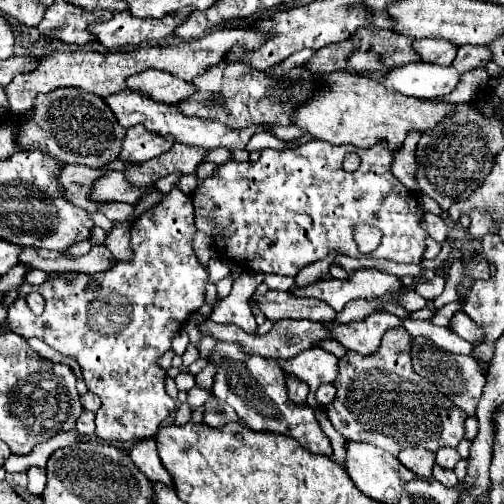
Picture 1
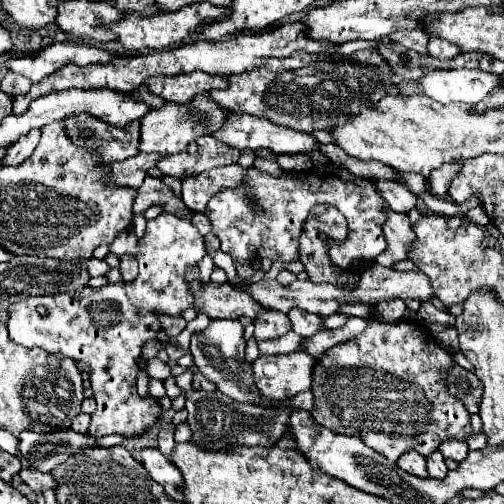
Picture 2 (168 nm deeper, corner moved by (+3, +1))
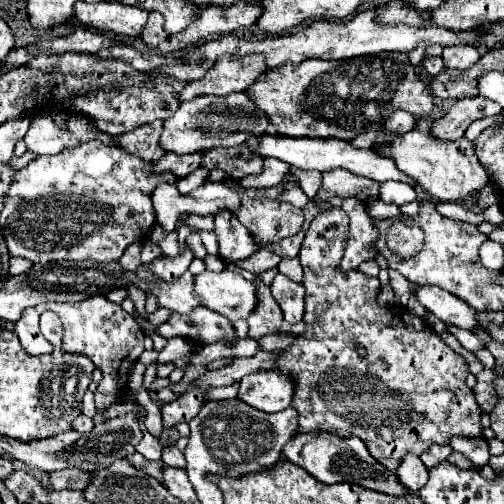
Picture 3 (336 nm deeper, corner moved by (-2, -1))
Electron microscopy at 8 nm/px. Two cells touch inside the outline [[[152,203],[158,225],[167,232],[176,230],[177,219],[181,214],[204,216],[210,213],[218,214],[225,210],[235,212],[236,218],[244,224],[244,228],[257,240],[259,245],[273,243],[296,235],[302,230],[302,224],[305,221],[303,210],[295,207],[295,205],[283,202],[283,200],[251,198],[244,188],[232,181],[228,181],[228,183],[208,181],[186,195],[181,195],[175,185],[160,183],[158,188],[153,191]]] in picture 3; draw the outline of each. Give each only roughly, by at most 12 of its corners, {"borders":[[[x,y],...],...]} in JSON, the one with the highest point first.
{"borders":[[[208,181],[190,194],[160,183],[152,195],[157,223],[174,231],[181,214],[235,212],[241,195]],[[238,184],[236,218],[257,240],[273,243],[302,230],[302,209],[254,199]]]}

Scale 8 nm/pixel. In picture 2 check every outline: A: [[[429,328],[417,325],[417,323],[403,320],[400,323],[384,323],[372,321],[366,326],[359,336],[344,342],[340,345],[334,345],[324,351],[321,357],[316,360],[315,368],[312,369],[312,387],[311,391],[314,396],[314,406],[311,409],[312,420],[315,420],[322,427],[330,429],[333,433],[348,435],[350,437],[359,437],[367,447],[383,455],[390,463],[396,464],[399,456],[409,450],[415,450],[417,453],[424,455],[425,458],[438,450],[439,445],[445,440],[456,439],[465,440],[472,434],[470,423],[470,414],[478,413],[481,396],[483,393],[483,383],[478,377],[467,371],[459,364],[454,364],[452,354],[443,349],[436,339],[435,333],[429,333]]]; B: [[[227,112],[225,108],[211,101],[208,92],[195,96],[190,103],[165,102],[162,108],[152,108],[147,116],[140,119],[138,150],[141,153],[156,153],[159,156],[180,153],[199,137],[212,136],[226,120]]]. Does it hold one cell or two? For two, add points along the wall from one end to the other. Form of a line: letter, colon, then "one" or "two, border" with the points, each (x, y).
A: two, border (454, 364), (445, 372), (445, 388), (470, 413)
B: one

